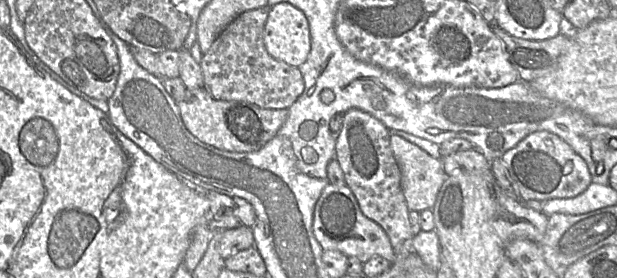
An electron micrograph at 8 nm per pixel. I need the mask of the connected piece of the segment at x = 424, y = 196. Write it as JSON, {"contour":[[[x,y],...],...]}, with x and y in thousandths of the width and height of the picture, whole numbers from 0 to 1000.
{"contour":[[[642,482],[632,486],[632,518],[639,565],[650,612],[650,673],[663,755],[676,759],[681,766],[692,752],[702,752],[708,716],[708,701],[721,644],[724,640],[724,626],[718,608],[715,576],[702,568],[697,554],[694,554],[677,525],[671,522],[669,514],[656,504],[655,496]]]}

